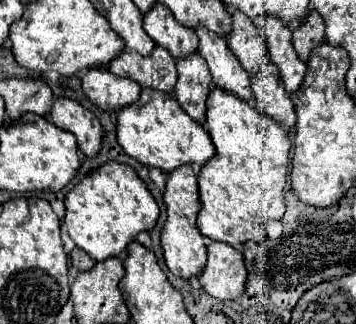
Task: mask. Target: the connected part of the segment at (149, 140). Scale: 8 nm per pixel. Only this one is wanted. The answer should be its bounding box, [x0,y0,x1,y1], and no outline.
[118,89,214,173]

